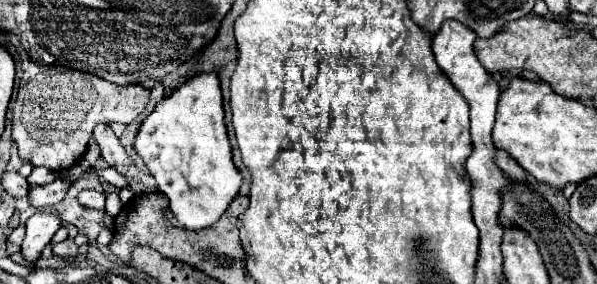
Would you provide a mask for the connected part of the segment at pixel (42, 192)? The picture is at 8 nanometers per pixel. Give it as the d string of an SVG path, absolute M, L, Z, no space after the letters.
M57 177L53 183L49 185L31 185L29 189L29 203L35 209L47 209L57 205L59 201L63 201L65 193L69 191L71 183L75 183L75 177Z

